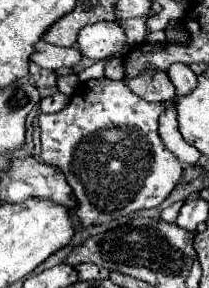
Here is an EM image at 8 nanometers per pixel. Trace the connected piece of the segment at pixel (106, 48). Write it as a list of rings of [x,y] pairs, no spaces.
[[[97,22],[81,28],[75,46],[81,56],[97,62],[117,54],[125,46],[125,32],[117,22]]]

